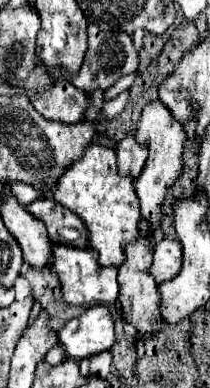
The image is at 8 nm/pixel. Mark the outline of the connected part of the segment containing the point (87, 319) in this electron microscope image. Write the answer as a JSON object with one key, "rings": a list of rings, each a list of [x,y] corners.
{"rings":[[[93,305],[59,329],[59,343],[73,359],[109,351],[115,343],[115,319],[105,305]]]}

